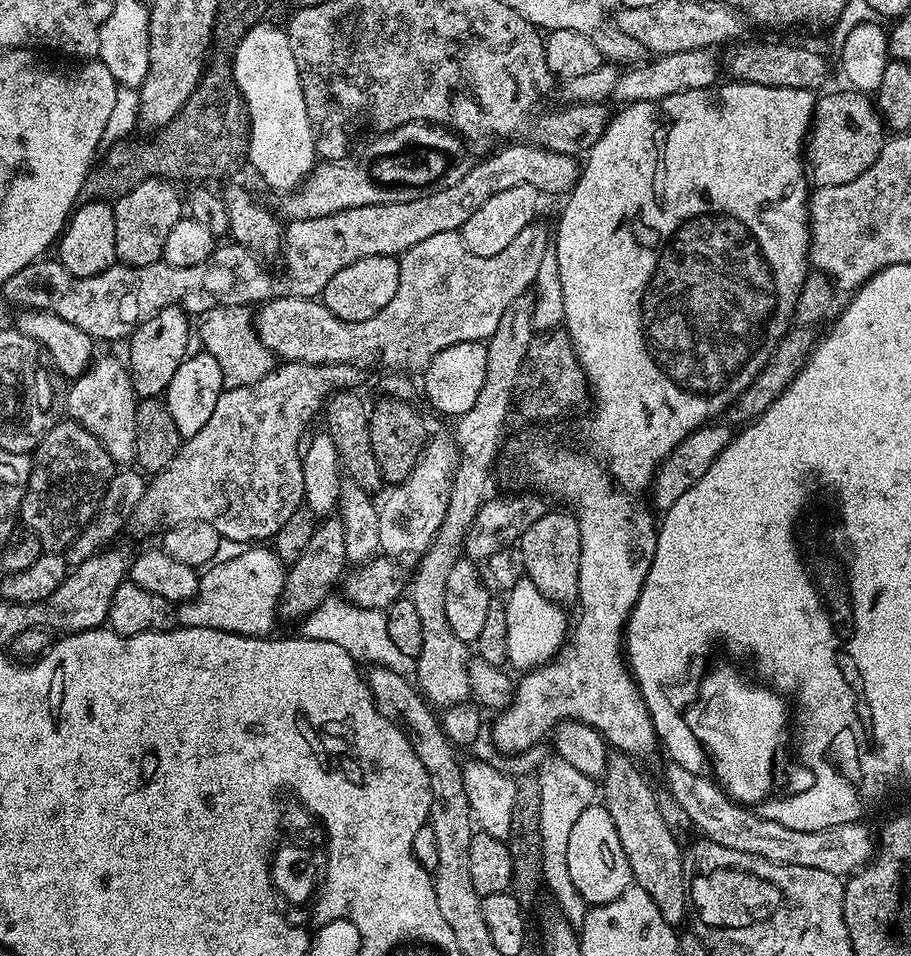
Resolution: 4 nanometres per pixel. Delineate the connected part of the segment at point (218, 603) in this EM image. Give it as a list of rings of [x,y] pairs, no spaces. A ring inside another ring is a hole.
[[[245,547],[244,552],[240,553],[238,558],[231,558],[228,562],[221,564],[212,564],[200,576],[200,588],[197,589],[195,596],[176,608],[177,625],[186,628],[213,628],[243,636],[264,636],[271,633],[268,631],[271,630],[272,623],[278,620],[285,571],[285,565],[281,564],[271,547]]]

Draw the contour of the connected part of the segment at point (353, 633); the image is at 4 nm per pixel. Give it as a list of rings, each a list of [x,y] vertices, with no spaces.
[[[332,594],[312,613],[305,616],[299,626],[299,635],[303,639],[334,642],[334,646],[342,646],[342,650],[346,650],[358,662],[369,660],[369,665],[389,668],[394,670],[394,674],[407,678],[416,671],[415,659],[410,654],[402,654],[402,650],[398,650],[398,645],[390,639],[390,634],[386,631],[386,618],[381,609],[359,608],[349,600]]]

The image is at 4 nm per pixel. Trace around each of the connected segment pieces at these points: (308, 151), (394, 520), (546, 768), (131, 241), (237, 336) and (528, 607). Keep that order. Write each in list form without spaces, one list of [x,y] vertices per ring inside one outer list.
[[[261,22],[253,26],[248,33],[240,39],[240,43],[236,46],[236,51],[232,54],[230,61],[230,76],[231,79],[236,81],[236,88],[240,91],[240,98],[244,101],[244,107],[246,109],[247,129],[248,129],[248,143],[246,160],[247,163],[252,163],[252,168],[273,188],[274,191],[280,192],[279,194],[287,194],[300,187],[303,180],[309,176],[313,168],[318,163],[318,157],[316,154],[316,135],[312,132],[310,126],[310,118],[306,114],[306,98],[304,97],[304,91],[302,90],[302,82],[300,81],[300,75],[298,74],[298,62],[294,62],[294,54],[290,50],[288,45],[288,33],[283,27],[275,28],[274,25],[268,24],[269,22]]]
[[[451,435],[429,439],[412,473],[401,484],[389,487],[388,497],[379,501],[379,551],[397,565],[415,565],[432,545],[438,526],[442,526],[446,516],[457,459],[456,442]]]
[[[559,758],[545,761],[539,769],[540,777],[540,804],[539,804],[539,836],[540,853],[543,862],[543,883],[552,891],[556,898],[555,903],[564,919],[573,929],[580,929],[585,922],[588,905],[571,881],[569,866],[567,865],[567,845],[570,833],[578,822],[583,810],[591,807],[598,794],[595,779],[584,775],[570,763]]]
[[[153,178],[138,182],[124,196],[116,197],[112,204],[114,214],[114,242],[116,243],[116,258],[119,263],[132,264],[134,267],[155,264],[163,257],[166,238],[170,235],[175,224],[182,217],[182,196],[175,192],[173,185],[169,181]]]
[[[249,307],[212,308],[199,315],[198,338],[203,351],[210,353],[222,372],[225,388],[241,388],[260,381],[274,367],[274,357],[257,338],[254,318]]]
[[[530,578],[517,579],[512,587],[507,589],[506,596],[508,598],[506,597],[503,603],[507,621],[507,663],[520,668],[519,670],[531,670],[549,663],[556,653],[565,647],[566,633],[569,631],[568,616],[564,613],[567,611],[543,596]]]

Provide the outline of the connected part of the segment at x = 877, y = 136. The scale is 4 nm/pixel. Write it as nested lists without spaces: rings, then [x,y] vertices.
[[[847,91],[821,95],[816,101],[806,141],[806,172],[816,188],[854,182],[858,174],[866,171],[880,157],[886,143],[886,125],[880,119],[875,103],[865,93]]]

